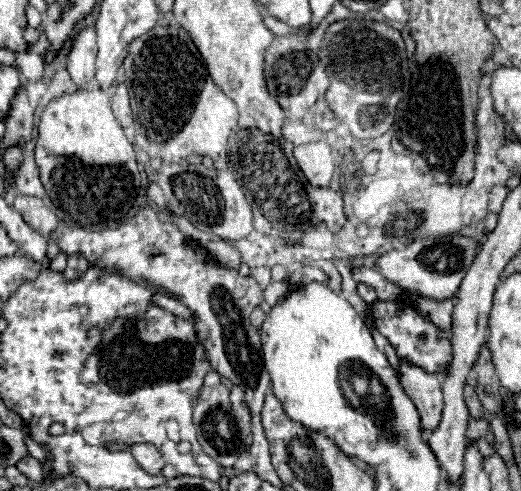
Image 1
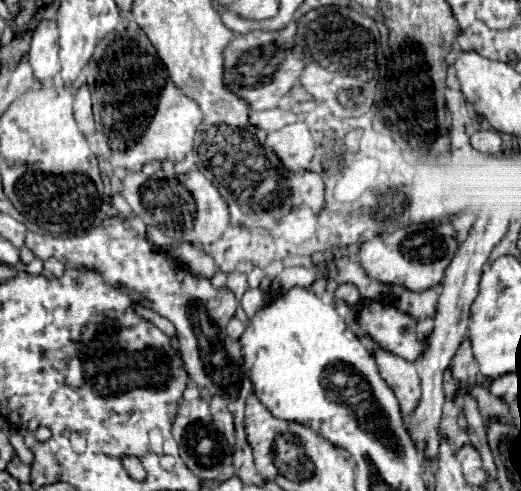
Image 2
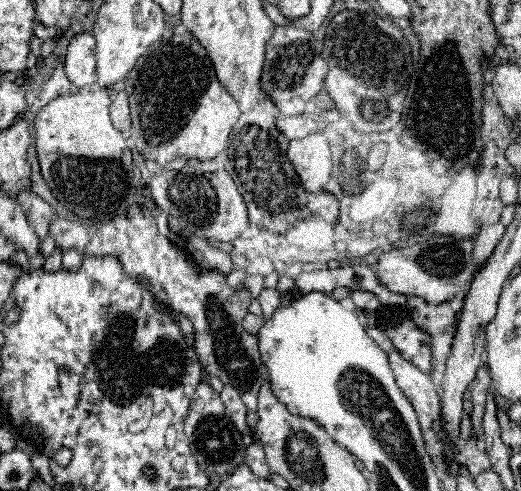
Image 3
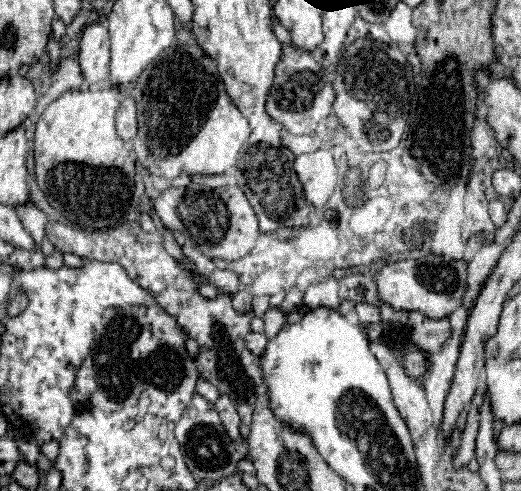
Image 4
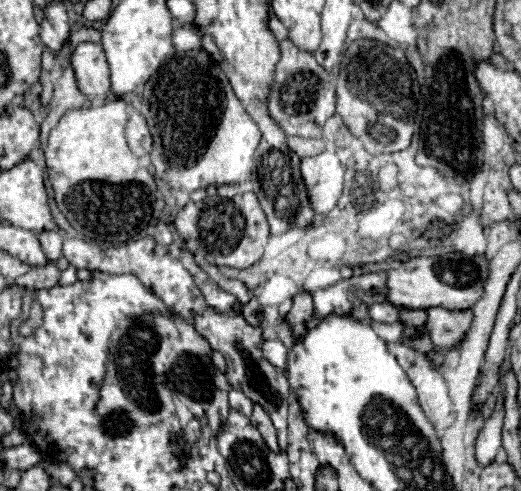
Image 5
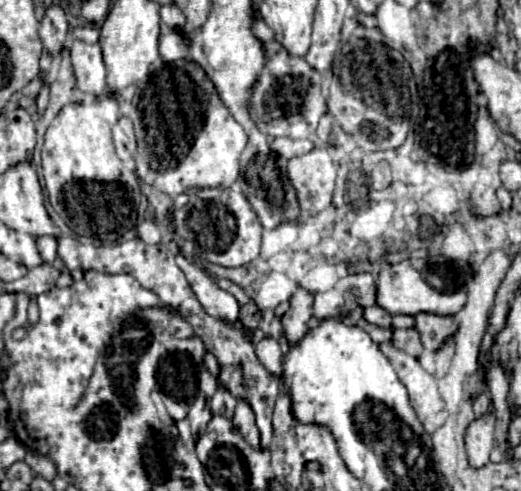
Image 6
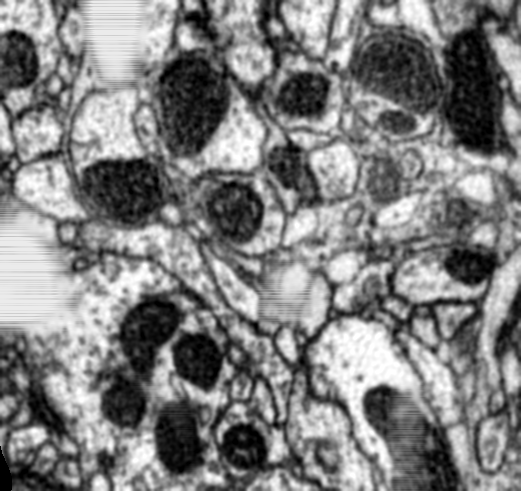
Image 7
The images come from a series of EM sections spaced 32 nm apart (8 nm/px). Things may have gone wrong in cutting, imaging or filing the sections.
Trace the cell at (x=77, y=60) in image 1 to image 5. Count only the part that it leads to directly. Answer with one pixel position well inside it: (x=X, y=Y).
(x=90, y=66)

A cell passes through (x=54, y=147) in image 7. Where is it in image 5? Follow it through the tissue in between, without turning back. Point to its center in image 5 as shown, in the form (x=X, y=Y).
(x=13, y=136)

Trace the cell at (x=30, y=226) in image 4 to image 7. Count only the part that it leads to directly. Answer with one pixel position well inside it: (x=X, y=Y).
(x=69, y=233)

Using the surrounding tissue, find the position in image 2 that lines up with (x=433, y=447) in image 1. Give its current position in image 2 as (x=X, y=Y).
(x=409, y=433)

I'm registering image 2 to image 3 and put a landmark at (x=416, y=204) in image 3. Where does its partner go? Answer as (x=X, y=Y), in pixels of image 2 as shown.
(x=391, y=188)

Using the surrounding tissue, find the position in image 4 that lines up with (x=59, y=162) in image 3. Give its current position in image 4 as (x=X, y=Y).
(x=53, y=170)

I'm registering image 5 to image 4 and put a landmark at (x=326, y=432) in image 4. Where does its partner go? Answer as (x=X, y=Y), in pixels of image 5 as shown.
(x=354, y=442)

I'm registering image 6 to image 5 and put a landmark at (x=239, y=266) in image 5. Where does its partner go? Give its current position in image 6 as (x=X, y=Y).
(x=233, y=265)

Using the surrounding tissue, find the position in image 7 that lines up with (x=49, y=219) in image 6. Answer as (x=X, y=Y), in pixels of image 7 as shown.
(x=74, y=202)

